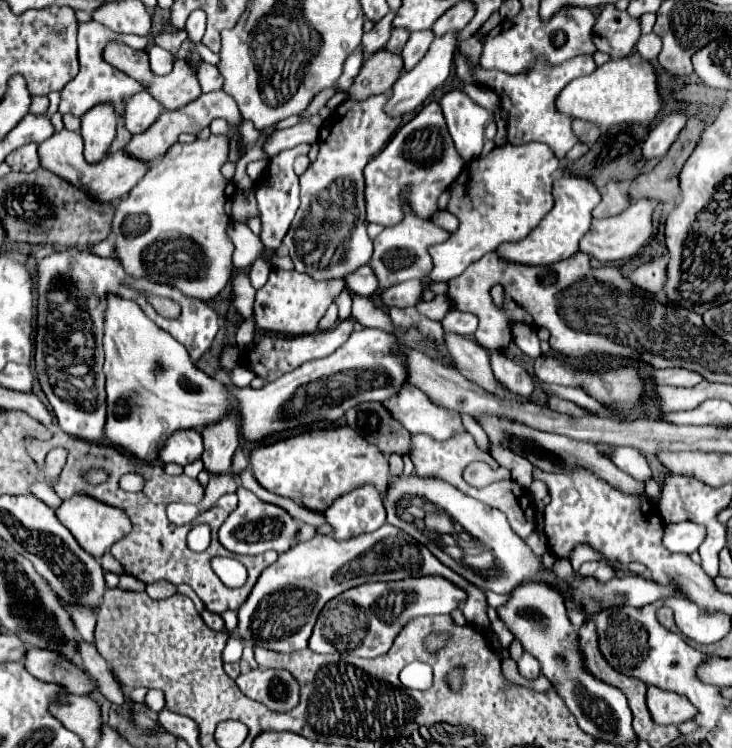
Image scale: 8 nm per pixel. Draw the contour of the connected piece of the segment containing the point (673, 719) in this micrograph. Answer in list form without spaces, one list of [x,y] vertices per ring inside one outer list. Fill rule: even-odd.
[[[653,685],[647,689],[647,707],[659,725],[679,725],[697,715],[697,709],[691,705],[691,701],[687,701],[687,697]]]

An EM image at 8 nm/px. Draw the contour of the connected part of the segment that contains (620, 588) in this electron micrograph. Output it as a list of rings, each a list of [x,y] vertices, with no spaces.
[[[625,577],[613,579],[603,585],[595,581],[581,581],[577,579],[573,595],[575,599],[595,613],[607,605],[633,605],[643,607],[647,603],[655,603],[657,599],[675,595],[675,587],[667,587],[643,577]]]

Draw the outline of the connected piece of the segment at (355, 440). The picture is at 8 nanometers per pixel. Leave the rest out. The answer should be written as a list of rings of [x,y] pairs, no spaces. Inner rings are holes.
[[[349,425],[307,431],[269,445],[259,445],[251,451],[249,463],[263,489],[289,497],[311,511],[325,511],[337,497],[365,483],[375,485],[383,495],[389,481],[387,459],[375,445],[371,445],[365,437],[359,437],[359,433],[355,433]]]

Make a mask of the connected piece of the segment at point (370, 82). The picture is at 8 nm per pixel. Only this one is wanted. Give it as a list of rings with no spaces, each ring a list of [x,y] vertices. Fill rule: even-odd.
[[[381,49],[373,53],[353,81],[349,95],[355,99],[367,99],[367,95],[377,95],[389,91],[403,71],[403,59],[397,53]]]

